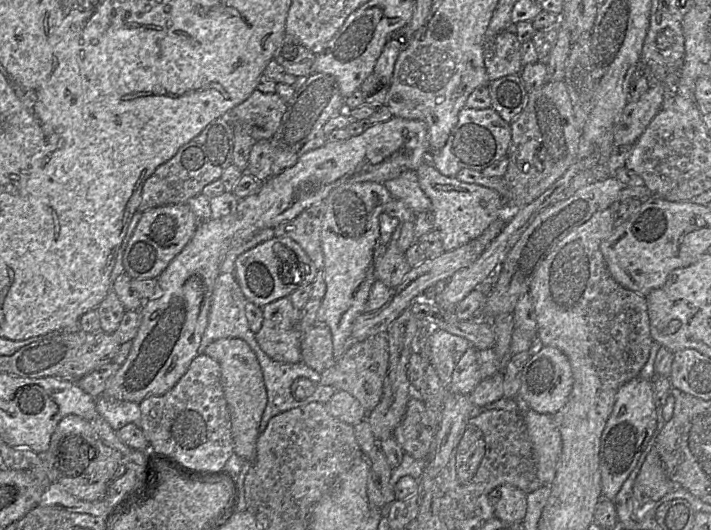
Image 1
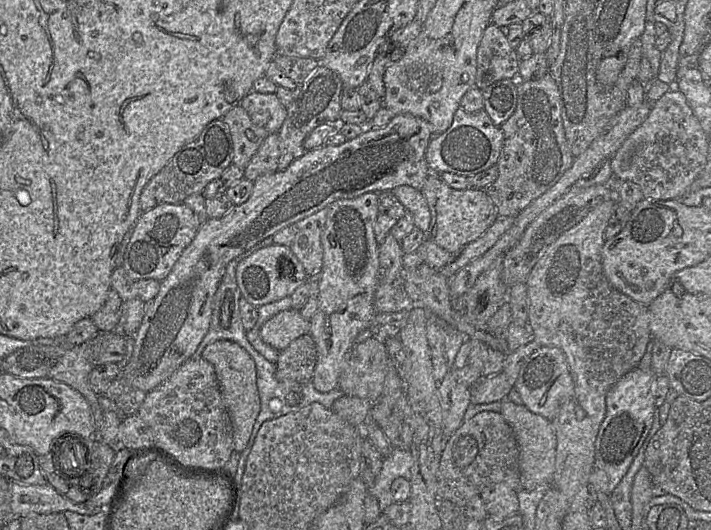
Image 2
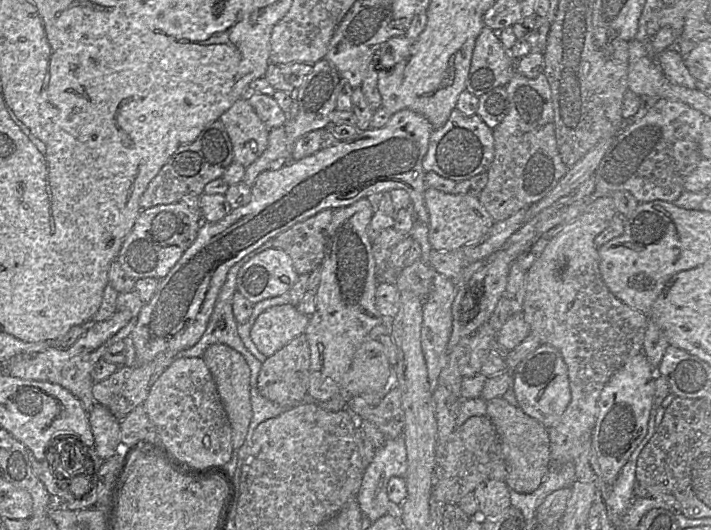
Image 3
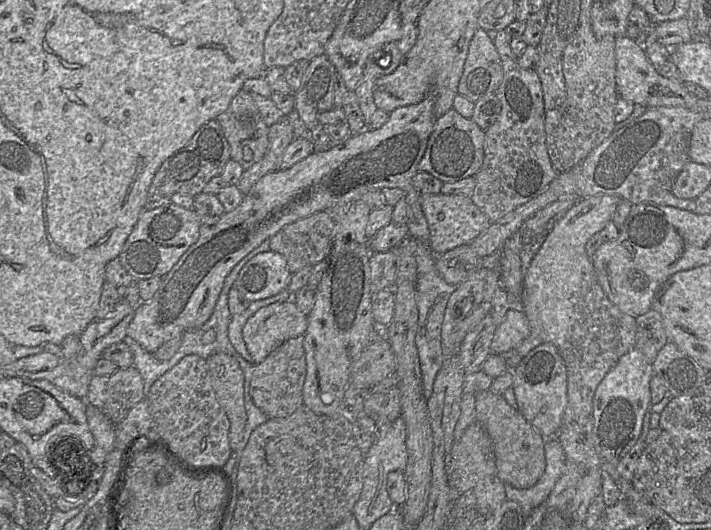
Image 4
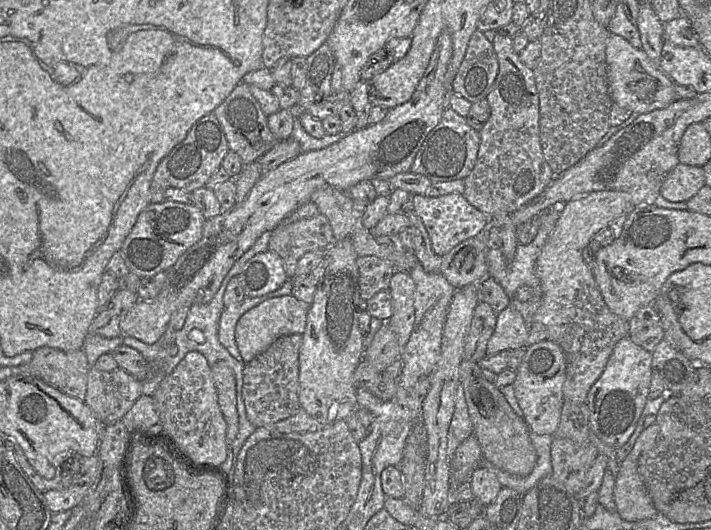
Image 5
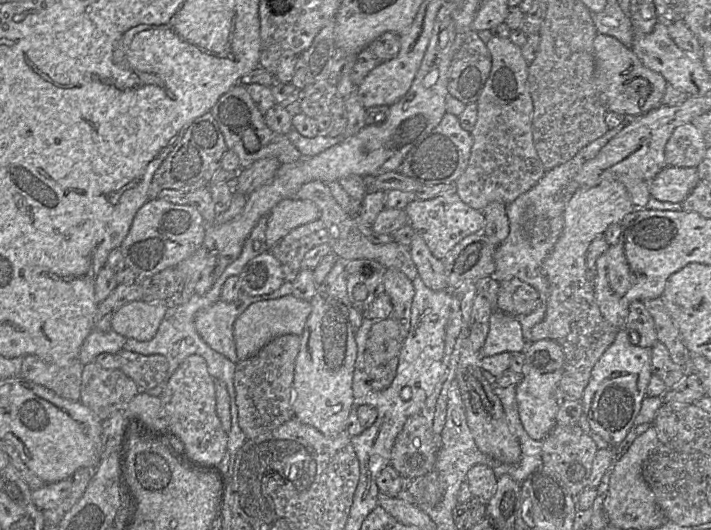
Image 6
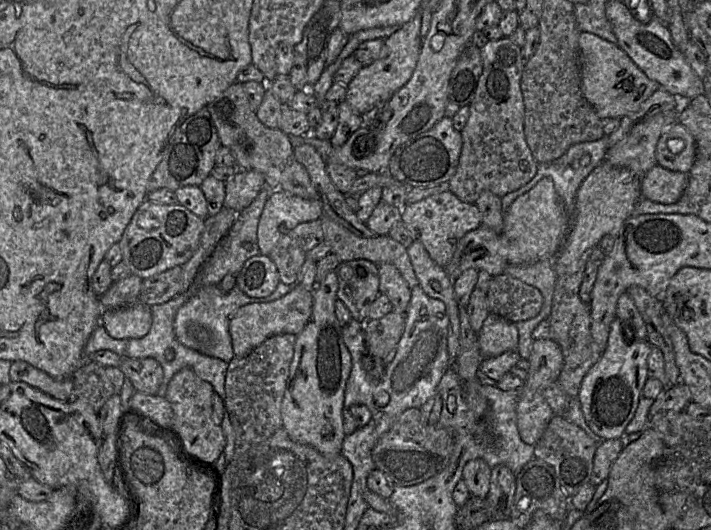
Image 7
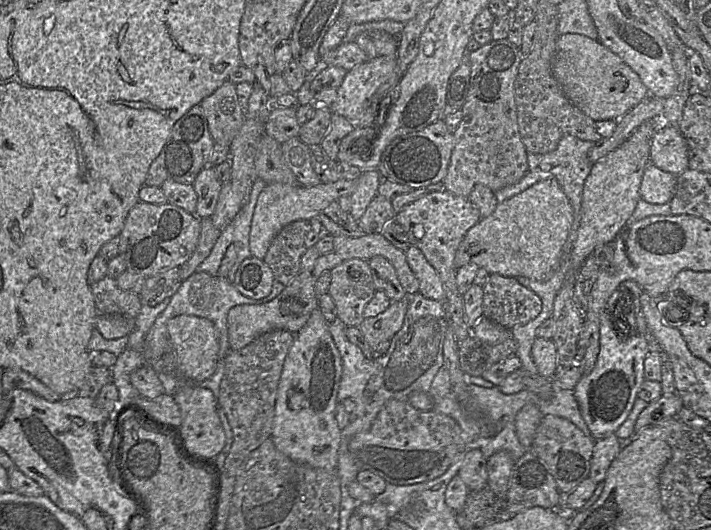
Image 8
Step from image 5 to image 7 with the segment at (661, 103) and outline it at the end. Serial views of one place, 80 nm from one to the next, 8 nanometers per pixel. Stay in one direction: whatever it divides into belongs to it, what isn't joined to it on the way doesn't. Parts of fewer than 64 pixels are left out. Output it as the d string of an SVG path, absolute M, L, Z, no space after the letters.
M581 32L579 35L581 91L600 119L619 118L636 112L660 84L649 79L617 43Z

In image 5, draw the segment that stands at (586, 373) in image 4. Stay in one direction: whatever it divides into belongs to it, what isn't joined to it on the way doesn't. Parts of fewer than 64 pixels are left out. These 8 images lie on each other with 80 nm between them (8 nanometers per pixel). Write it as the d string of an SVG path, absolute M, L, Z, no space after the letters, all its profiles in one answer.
M618 190L595 191L576 197L560 207L560 217L536 260L542 299L533 322L543 324L546 339L557 343L565 354L564 401L586 403L588 392L603 373L615 345L629 336L629 321L611 312L606 305L593 269L584 261L583 249L613 219L629 214L633 208L631 196Z

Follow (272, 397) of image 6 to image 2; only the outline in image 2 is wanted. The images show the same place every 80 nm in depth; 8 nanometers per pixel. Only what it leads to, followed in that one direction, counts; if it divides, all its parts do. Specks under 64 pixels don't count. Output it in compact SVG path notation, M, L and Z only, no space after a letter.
M310 334L292 341L277 359L276 378L305 384L311 381L316 365L316 346Z

